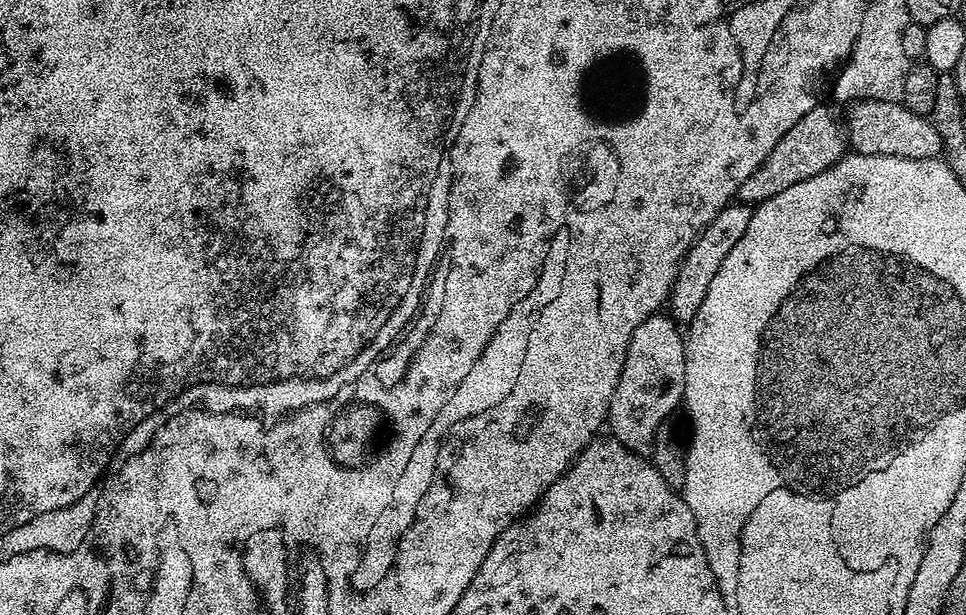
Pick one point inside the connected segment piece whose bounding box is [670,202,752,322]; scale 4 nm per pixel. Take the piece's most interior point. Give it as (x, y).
(718, 237)

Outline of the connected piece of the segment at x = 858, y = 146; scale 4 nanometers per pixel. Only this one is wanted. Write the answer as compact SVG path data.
M857 100L846 112L846 140L853 153L862 156L937 159L944 147L938 130L927 115L919 116L899 100Z

